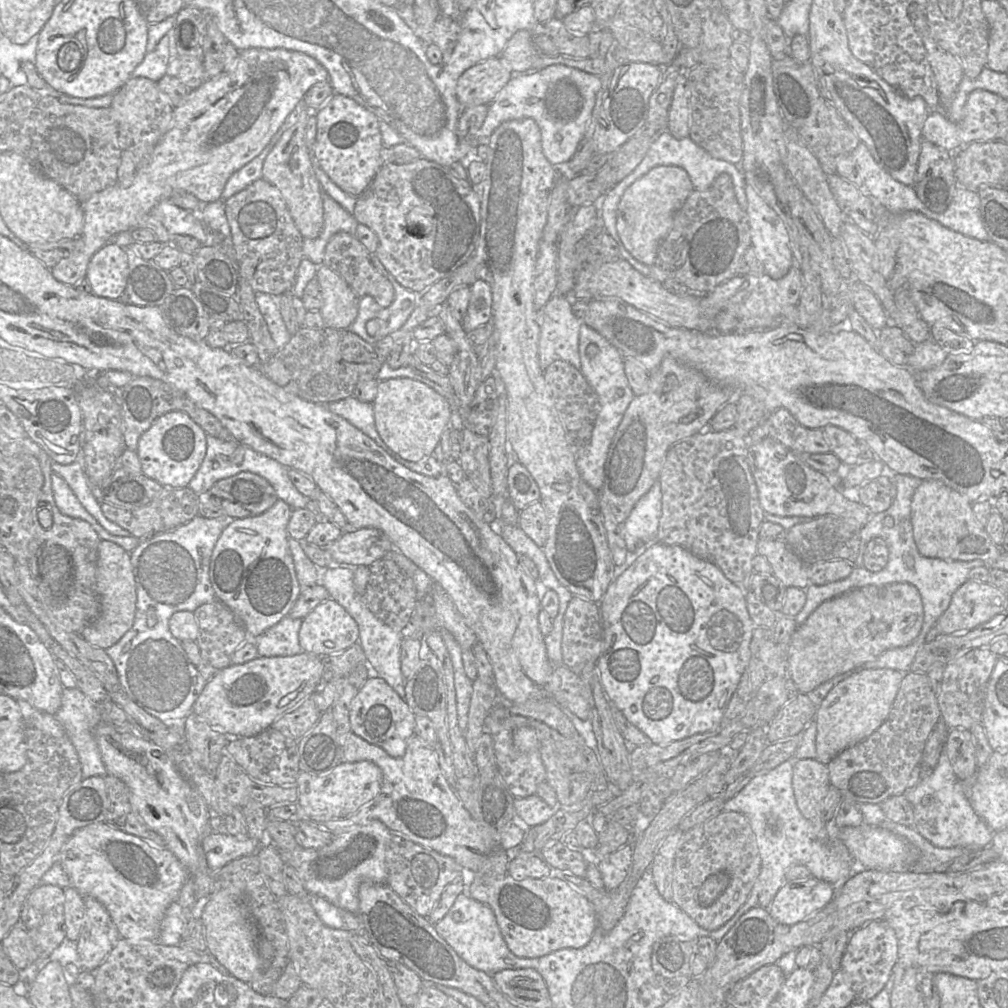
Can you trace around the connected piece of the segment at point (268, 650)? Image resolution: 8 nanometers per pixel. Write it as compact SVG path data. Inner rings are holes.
M286 616L260 636L251 639L259 656L293 656L301 653L303 650L298 636L301 624L302 619Z

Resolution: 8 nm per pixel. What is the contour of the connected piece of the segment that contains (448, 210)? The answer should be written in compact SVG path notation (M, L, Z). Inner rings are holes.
M421 158L415 162L408 164L397 164L395 162L383 165L373 178L367 189L357 198L354 213L355 219L359 224L363 224L370 228L378 237L379 244L374 254L376 255L386 270L406 289L420 295L427 290L431 285L439 280L450 276L457 268L462 266L473 254L475 247L477 246L477 240L480 232L480 194L475 189L470 181L464 181L457 178L452 169L444 167L435 162ZM415 207L421 207L426 210L432 219L433 229L431 233L424 237L417 237L411 234L406 227L406 216Z

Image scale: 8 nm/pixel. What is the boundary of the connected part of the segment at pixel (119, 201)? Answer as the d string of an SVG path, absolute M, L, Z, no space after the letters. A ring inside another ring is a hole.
M249 48L239 51L232 70L215 78L206 79L198 88L190 90L175 106L169 130L155 147L150 162L137 170L133 184L127 188L119 184L92 195L82 204L84 227L79 236L84 242L82 250L72 253L50 269L53 277L66 285L75 286L86 277L89 261L116 234L137 228L138 222L161 200L169 200L173 193L187 192L199 201L211 203L221 199L229 177L241 169L269 144L289 114L303 101L314 85L329 81L327 70L314 58L285 49Z

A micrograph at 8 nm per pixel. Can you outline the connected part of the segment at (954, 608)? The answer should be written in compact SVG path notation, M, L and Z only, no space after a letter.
M969 579L953 594L948 608L937 620L935 626L940 634L964 633L988 622L1003 612L1006 606L1007 594L990 583Z

